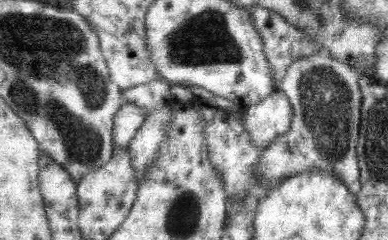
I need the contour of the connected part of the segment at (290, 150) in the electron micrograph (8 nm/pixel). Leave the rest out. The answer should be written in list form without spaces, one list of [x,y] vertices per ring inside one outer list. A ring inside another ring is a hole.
[[[319,53],[297,58],[287,68],[287,75],[279,83],[279,89],[289,98],[293,119],[287,133],[275,137],[263,149],[257,165],[257,178],[269,180],[271,187],[277,187],[285,178],[294,174],[321,170],[335,172],[337,178],[349,188],[349,192],[357,194],[361,189],[360,171],[356,147],[360,135],[362,90],[359,88],[359,73],[350,65],[326,54]]]

